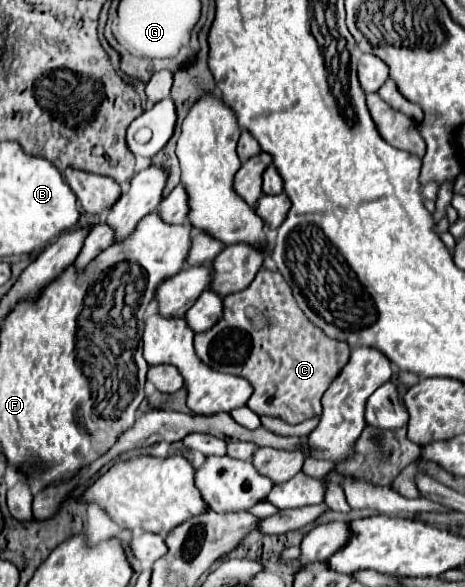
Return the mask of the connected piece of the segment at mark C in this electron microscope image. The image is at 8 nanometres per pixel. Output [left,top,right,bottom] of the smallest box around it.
[194,268,350,424]

